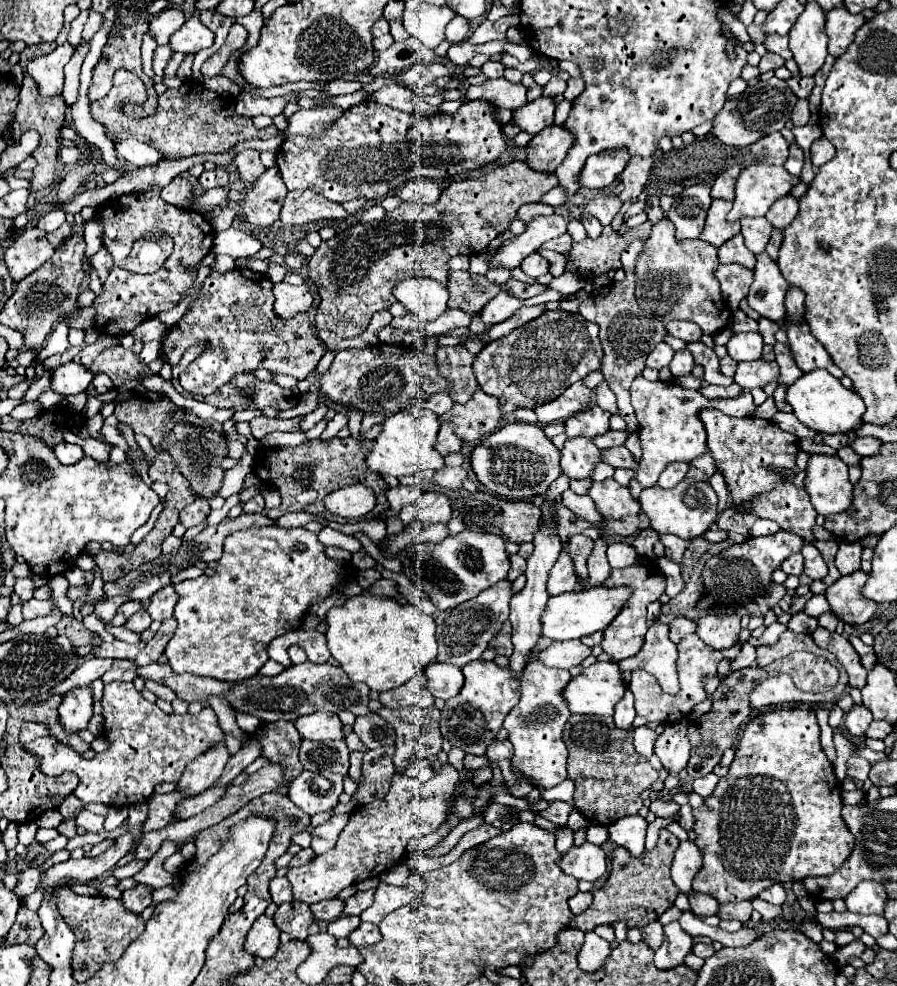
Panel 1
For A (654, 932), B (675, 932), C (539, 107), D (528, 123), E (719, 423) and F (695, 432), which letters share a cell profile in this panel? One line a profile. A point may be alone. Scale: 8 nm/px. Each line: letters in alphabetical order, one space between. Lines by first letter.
A
B
C D
E
F

